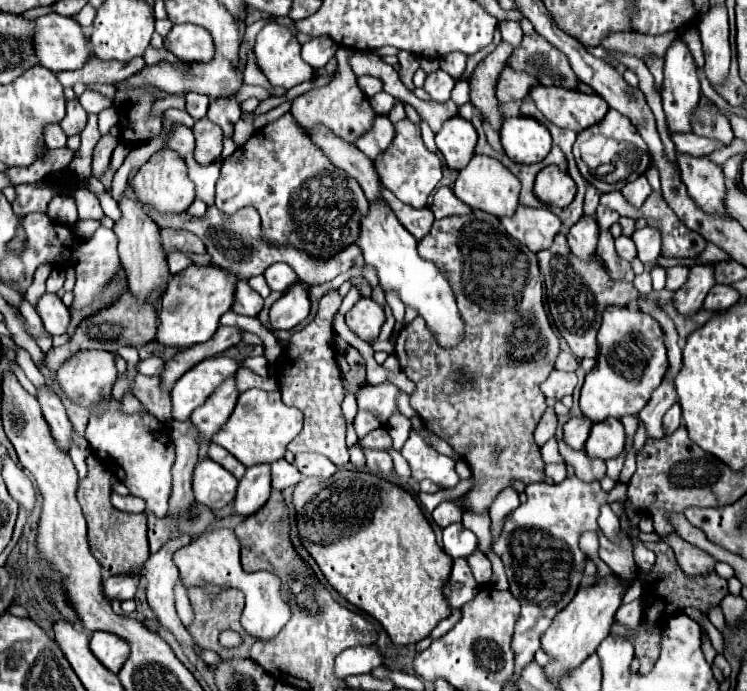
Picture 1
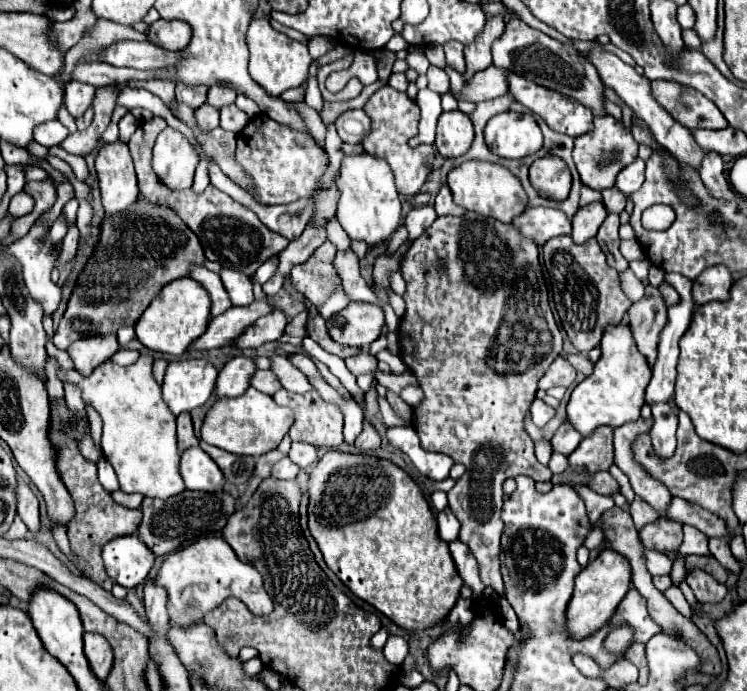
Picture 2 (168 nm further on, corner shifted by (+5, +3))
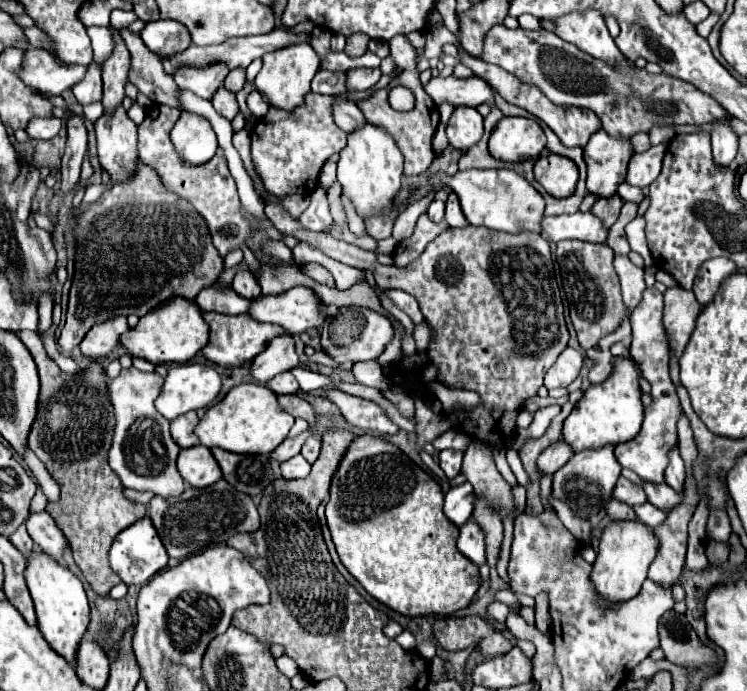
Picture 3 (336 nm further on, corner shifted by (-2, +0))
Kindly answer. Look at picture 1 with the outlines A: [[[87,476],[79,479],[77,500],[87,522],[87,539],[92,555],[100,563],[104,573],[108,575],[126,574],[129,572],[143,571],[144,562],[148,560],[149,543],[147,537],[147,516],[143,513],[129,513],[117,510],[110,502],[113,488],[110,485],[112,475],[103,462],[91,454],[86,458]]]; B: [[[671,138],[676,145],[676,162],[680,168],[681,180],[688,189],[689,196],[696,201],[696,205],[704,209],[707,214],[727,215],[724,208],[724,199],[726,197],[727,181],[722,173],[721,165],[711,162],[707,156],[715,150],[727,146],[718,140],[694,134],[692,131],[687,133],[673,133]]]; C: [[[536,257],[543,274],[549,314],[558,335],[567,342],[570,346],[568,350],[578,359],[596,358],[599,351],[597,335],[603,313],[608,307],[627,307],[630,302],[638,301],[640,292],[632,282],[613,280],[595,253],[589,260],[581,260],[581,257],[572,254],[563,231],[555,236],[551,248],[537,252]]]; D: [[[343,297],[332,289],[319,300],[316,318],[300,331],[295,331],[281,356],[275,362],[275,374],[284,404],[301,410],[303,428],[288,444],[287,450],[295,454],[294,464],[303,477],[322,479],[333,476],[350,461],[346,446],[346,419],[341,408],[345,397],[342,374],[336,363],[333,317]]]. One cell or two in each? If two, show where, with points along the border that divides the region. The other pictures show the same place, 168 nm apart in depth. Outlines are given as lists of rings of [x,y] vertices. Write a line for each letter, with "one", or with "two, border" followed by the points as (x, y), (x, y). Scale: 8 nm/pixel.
A: one
B: two, border (676, 151), (679, 150), (691, 155), (704, 155), (706, 157)
C: one
D: two, border (295, 454), (301, 451), (322, 453), (339, 468)

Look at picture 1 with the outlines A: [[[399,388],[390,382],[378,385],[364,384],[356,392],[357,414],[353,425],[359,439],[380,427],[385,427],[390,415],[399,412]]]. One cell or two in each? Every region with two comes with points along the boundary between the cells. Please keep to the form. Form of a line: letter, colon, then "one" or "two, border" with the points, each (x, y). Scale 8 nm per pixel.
A: one

